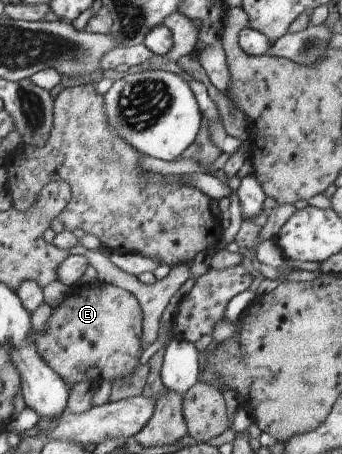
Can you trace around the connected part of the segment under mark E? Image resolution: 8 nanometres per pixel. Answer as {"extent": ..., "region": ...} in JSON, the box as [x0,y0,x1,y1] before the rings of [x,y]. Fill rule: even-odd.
{"extent":[28,282,143,390],"region":[[[101,282],[73,285],[64,293],[62,301],[51,308],[45,332],[30,327],[28,341],[64,383],[89,383],[96,390],[98,384],[108,381],[120,383],[140,365],[142,353],[143,315],[138,300],[125,288]]]}

